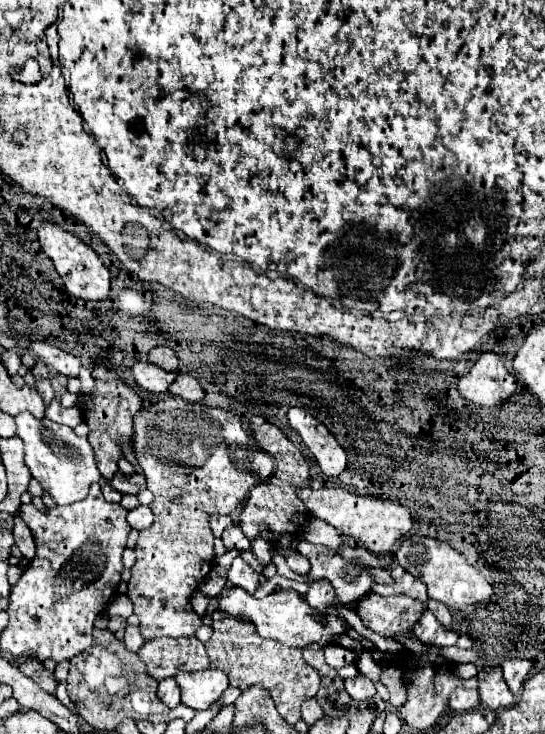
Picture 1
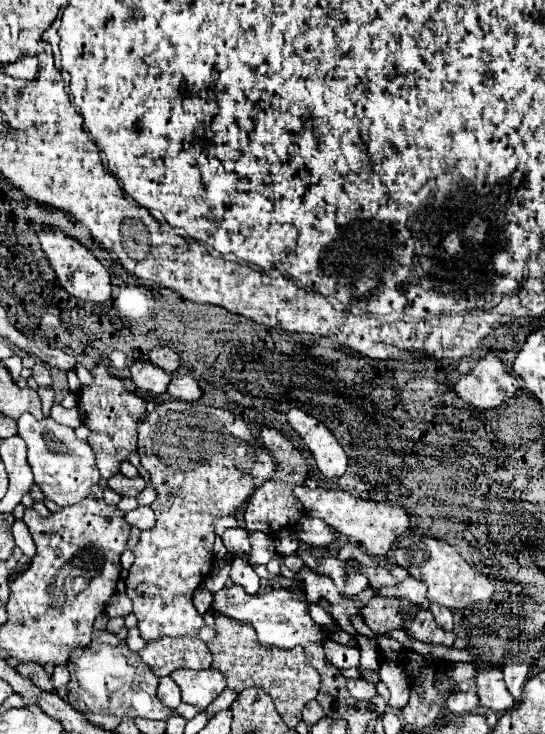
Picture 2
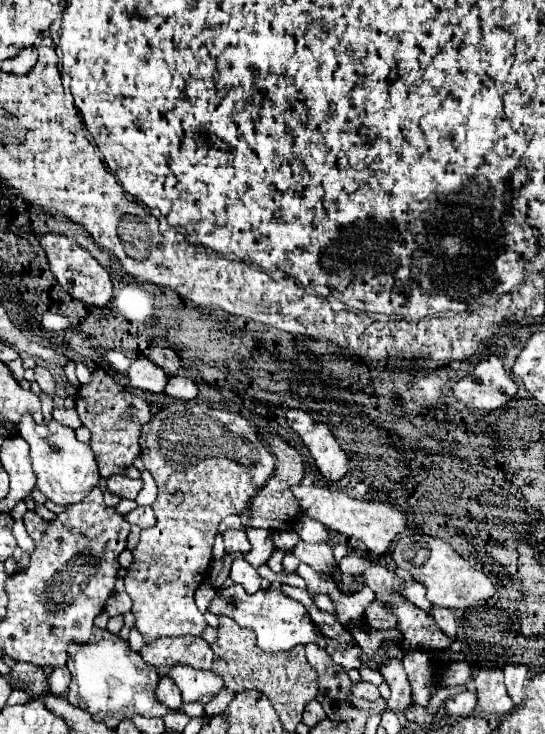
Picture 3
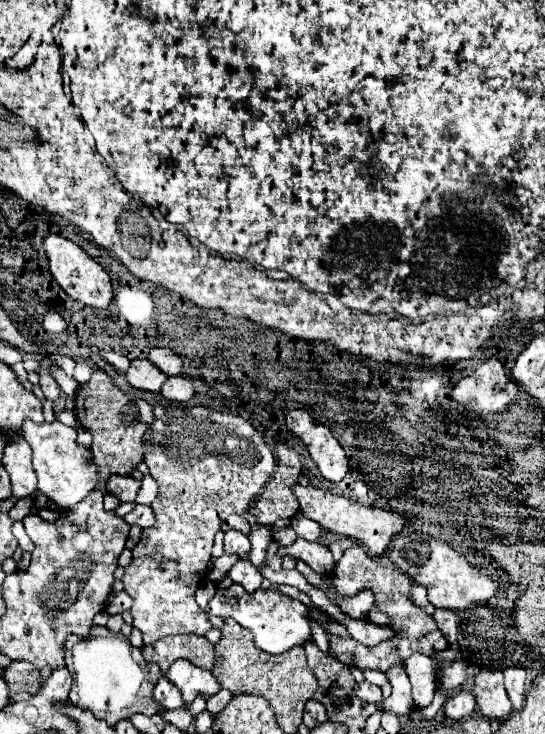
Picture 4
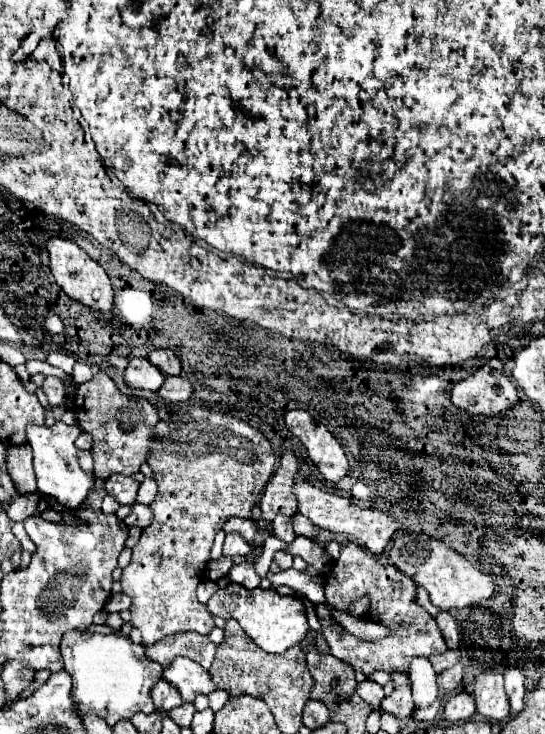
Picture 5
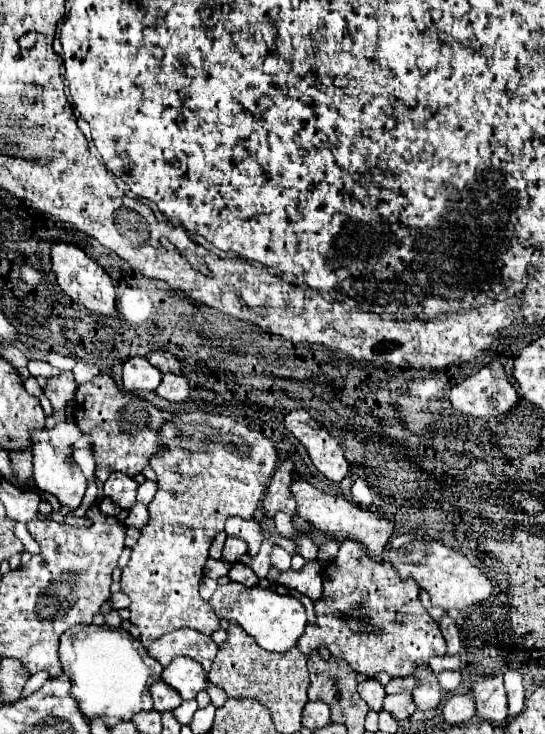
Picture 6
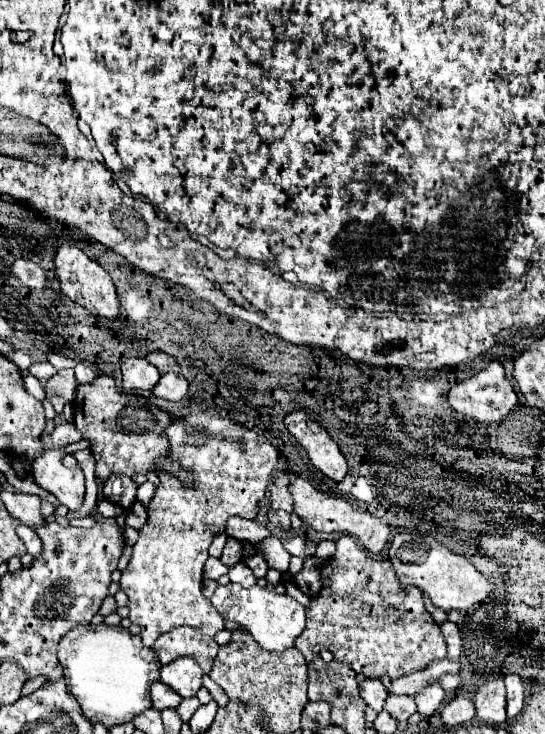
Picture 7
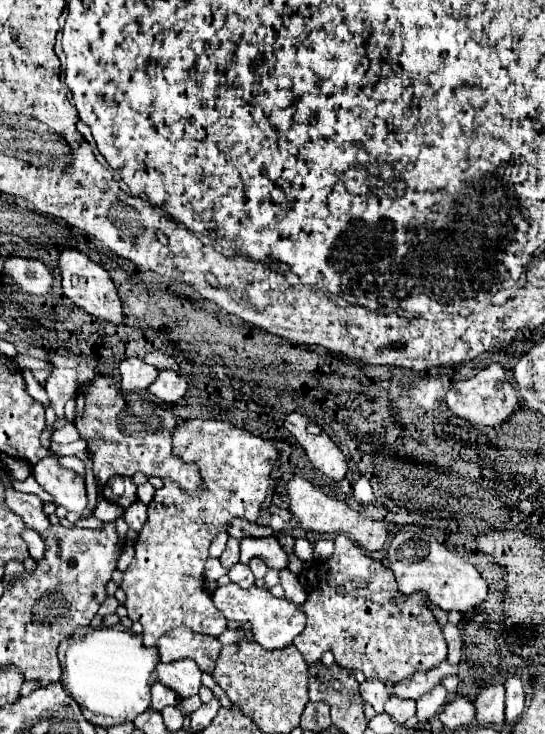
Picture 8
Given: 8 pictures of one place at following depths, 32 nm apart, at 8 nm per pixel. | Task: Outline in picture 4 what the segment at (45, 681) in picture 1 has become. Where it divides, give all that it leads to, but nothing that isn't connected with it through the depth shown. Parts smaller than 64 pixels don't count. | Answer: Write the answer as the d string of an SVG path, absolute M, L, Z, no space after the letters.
M12 662L6 672L4 672L4 680L10 688L10 694L16 692L38 692L40 684L40 670L34 668L30 662Z

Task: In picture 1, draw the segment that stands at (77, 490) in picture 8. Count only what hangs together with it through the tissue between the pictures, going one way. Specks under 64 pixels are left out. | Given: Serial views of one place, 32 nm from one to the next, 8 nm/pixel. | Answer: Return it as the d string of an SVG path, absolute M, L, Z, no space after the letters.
M20 412L16 418L16 436L24 442L24 462L30 474L50 492L56 504L74 504L86 498L90 484L100 480L100 472L94 462L94 450L88 438L80 438L72 428L56 424L48 418L34 418L30 412Z

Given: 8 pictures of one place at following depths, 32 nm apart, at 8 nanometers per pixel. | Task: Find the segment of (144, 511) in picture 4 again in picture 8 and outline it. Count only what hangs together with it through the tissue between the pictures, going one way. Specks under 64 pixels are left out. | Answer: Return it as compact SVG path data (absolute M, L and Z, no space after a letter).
M140 500L134 502L134 504L124 512L124 520L126 520L126 524L128 524L132 530L140 532L142 526L144 526L144 522L146 522L146 506L144 506Z

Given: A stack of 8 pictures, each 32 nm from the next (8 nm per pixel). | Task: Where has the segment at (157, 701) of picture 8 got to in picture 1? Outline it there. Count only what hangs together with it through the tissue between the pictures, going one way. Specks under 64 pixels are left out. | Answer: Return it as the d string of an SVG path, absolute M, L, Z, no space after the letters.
M166 678L158 684L158 698L168 706L168 708L176 708L180 704L180 688L176 684L174 678Z

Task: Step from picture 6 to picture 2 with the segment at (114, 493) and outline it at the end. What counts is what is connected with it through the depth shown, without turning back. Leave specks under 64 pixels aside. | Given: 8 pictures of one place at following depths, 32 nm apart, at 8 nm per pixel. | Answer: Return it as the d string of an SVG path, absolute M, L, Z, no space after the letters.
M114 474L110 480L108 480L108 486L118 492L120 496L138 496L144 488L146 488L146 482L142 476L136 476L136 478L126 478L122 474Z

